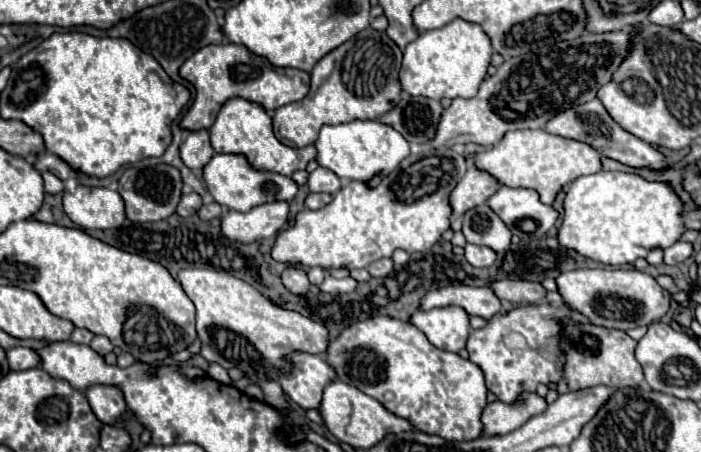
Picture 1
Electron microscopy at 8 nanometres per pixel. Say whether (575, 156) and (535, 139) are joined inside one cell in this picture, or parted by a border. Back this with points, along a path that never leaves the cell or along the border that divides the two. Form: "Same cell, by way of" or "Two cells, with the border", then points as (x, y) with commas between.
Same cell, by way of (543, 152)

